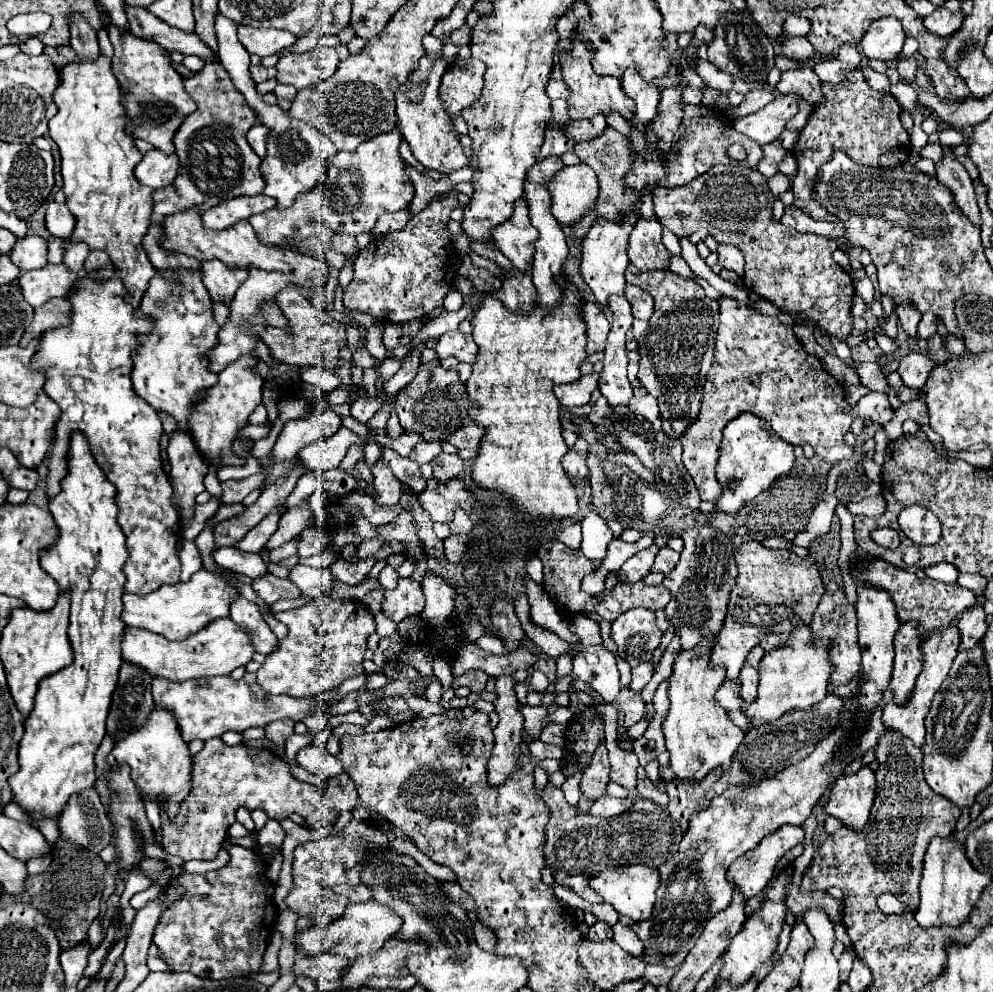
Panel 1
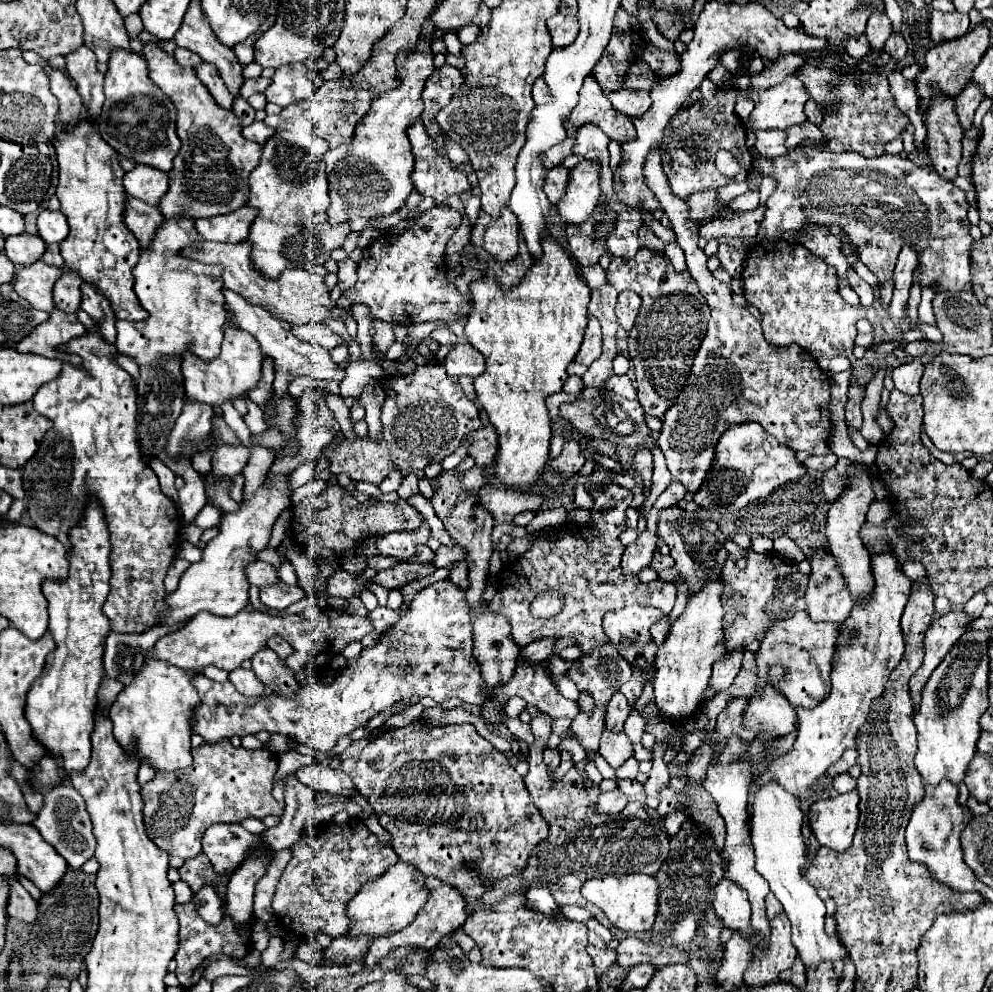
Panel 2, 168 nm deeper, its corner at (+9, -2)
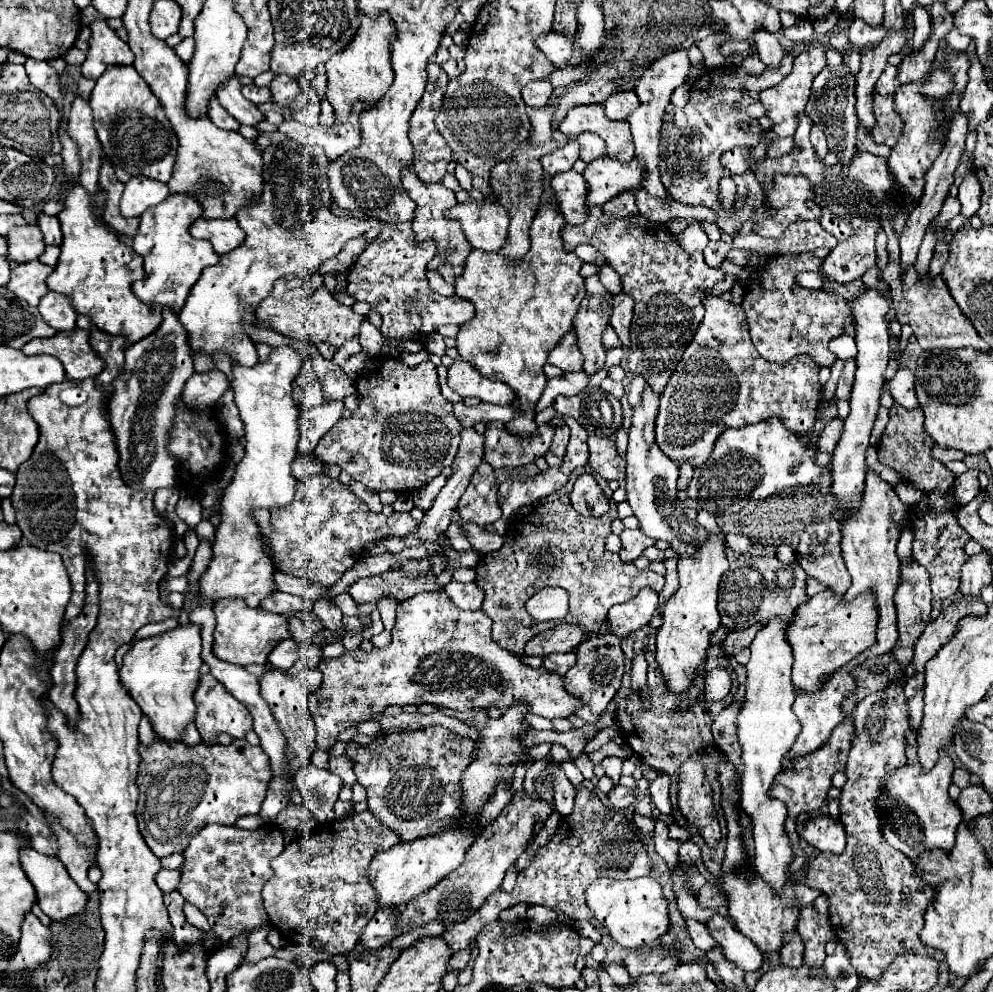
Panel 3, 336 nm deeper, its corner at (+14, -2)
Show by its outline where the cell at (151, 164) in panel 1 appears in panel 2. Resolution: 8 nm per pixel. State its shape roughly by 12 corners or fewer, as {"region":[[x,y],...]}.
{"region":[[135,165],[123,185],[131,197],[157,205],[167,173]]}

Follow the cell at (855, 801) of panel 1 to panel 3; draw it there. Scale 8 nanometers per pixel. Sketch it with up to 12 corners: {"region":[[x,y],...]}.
{"region":[[814,817],[796,829],[818,851],[842,853],[846,833],[840,821]]}

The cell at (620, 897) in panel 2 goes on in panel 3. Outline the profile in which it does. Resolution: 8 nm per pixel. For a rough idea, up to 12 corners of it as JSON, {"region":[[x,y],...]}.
{"region":[[650,875],[600,879],[588,907],[616,943],[650,947],[670,931]]}

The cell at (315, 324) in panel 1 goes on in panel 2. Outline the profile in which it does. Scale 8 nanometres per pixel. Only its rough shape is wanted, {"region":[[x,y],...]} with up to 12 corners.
{"region":[[325,323],[293,325],[299,339],[317,339],[325,349],[343,345],[343,337]]}

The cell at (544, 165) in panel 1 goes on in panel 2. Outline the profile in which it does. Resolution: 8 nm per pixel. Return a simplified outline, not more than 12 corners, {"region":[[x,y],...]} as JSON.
{"region":[[563,165],[547,169],[543,191],[551,203],[565,193],[569,169]]}

